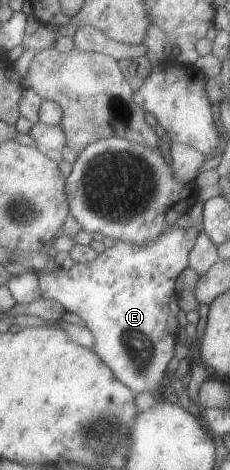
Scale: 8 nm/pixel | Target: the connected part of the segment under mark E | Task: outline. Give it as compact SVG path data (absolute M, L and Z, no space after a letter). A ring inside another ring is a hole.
M201 201L190 210L193 226L189 230L176 225L157 241L147 245L116 241L111 249L105 250L93 263L76 262L71 269L56 267L53 271L40 272L44 298L56 299L69 312L75 312L88 324L96 338L94 350L101 354L118 378L138 394L151 392L159 397L169 382L168 368L170 362L176 358L176 346L179 343L178 314L182 312L178 278L191 266L191 254L205 225L205 210L206 203Z

